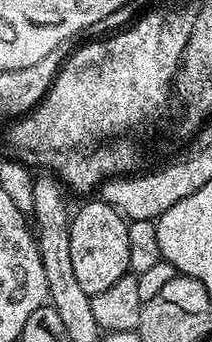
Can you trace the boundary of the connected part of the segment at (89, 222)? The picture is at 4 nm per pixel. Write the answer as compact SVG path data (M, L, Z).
M100 200L89 202L86 206L76 207L69 223L71 236L71 265L79 280L83 292L91 296L104 292L115 284L124 274L130 273L131 255L127 244L127 228L129 222L117 211Z

